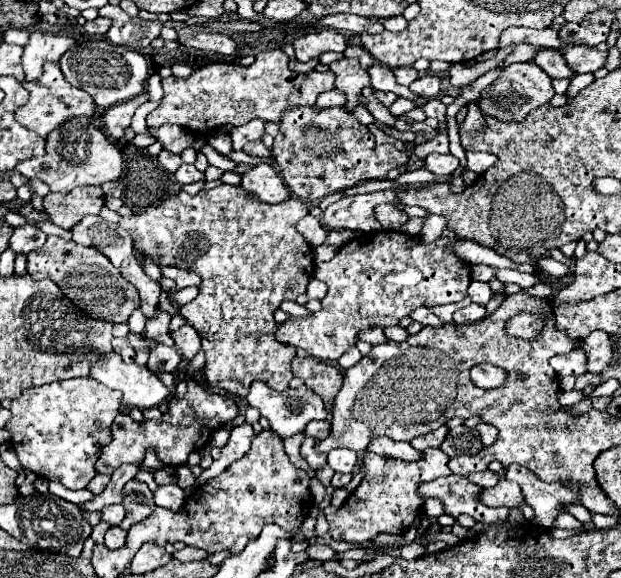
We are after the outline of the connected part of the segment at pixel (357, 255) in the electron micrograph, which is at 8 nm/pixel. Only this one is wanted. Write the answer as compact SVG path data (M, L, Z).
M447 229L437 243L419 243L401 231L361 233L359 239L345 243L327 263L315 263L315 277L327 283L323 307L309 317L289 317L279 325L277 337L283 343L305 349L321 361L337 361L349 351L359 331L367 327L389 327L411 315L417 307L437 307L461 301L471 283L471 267L447 249L447 243L457 241Z

